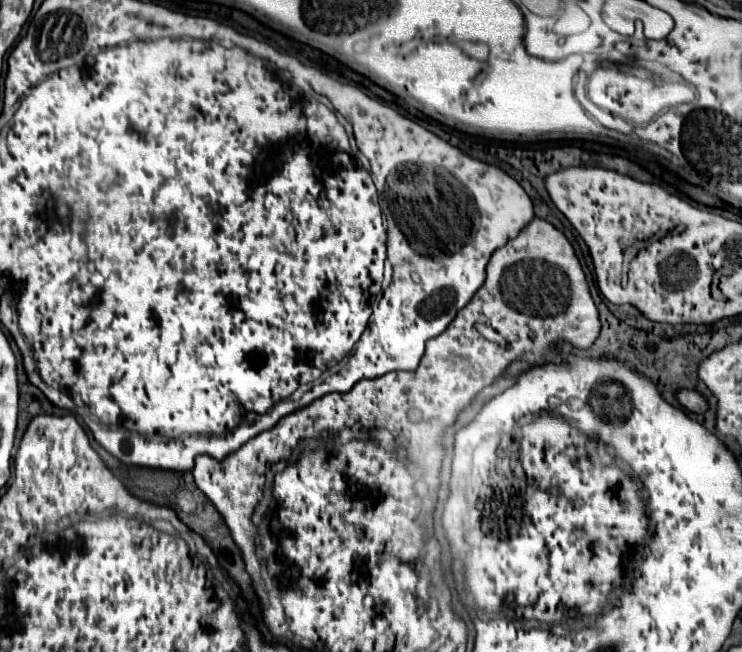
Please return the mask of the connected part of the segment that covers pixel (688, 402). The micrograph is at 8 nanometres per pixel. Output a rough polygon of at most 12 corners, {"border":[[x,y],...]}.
{"border":[[677,389],[675,399],[691,413],[703,413],[707,401],[689,389]]}

